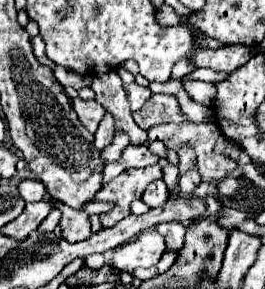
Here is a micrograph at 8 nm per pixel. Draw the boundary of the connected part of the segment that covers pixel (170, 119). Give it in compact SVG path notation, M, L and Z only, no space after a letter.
M152 95L140 111L134 113L134 121L140 129L148 131L160 123L188 123L180 111L180 105L170 95Z

